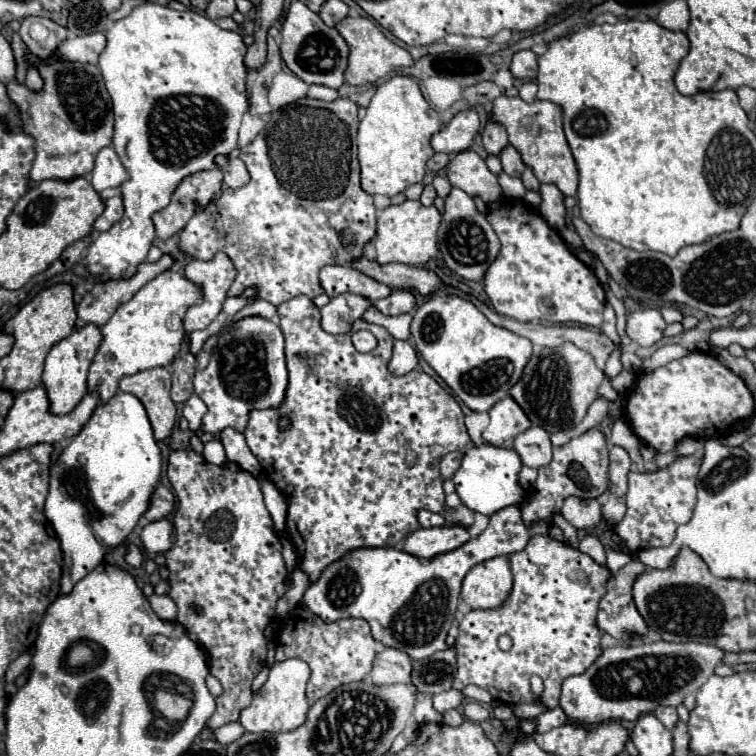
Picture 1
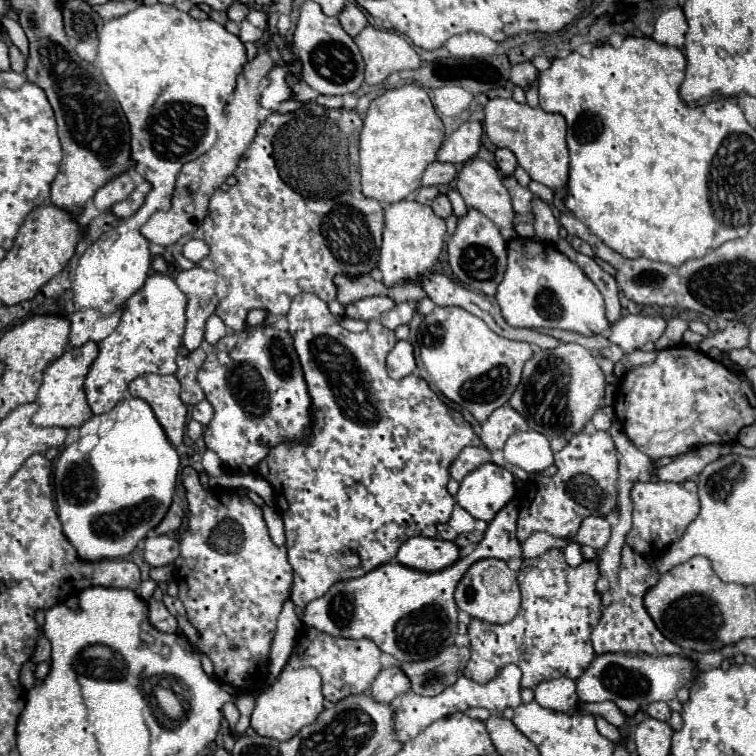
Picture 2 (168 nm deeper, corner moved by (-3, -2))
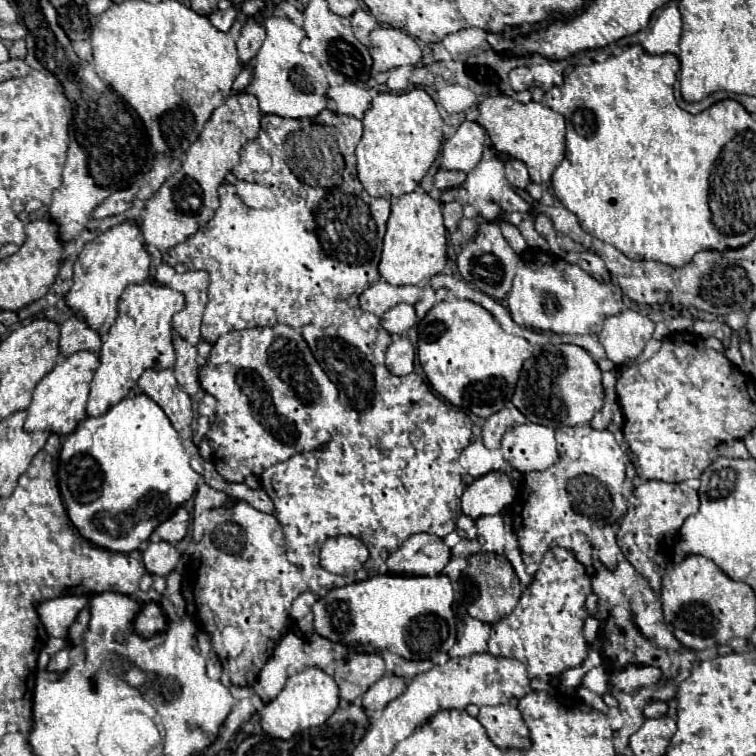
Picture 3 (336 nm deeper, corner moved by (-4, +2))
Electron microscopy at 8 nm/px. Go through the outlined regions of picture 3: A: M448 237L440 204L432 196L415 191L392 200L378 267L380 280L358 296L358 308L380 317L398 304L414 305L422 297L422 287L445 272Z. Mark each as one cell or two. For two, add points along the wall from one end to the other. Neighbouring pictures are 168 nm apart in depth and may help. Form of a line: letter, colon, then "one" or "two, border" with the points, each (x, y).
A: two, border (380, 280), (383, 279), (396, 286), (410, 284), (422, 286)

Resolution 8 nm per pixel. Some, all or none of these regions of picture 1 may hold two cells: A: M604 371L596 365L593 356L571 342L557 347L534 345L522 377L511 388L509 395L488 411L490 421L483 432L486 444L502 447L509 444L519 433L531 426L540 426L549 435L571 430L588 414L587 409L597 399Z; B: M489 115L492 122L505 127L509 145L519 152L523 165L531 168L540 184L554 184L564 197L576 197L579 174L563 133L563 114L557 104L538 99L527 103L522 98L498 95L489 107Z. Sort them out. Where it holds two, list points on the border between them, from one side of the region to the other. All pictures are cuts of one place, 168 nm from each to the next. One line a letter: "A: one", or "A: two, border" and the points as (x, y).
A: two, border (510, 395), (522, 410), (532, 425)
B: one

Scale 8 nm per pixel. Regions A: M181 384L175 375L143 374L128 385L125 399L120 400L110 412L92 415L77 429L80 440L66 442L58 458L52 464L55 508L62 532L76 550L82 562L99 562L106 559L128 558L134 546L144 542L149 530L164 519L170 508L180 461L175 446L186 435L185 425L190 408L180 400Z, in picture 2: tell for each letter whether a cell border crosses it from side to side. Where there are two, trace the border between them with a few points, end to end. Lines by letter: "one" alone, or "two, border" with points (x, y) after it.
A: two, border (128, 396), (141, 397), (148, 404), (165, 436), (174, 447)

